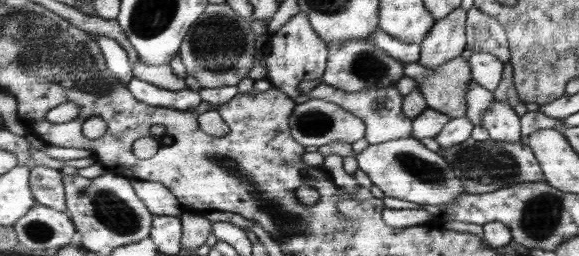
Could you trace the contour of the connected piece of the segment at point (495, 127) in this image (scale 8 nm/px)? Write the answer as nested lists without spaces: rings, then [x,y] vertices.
[[[495,100],[482,115],[480,123],[493,141],[519,143],[523,141],[520,132],[520,111],[509,104]]]

